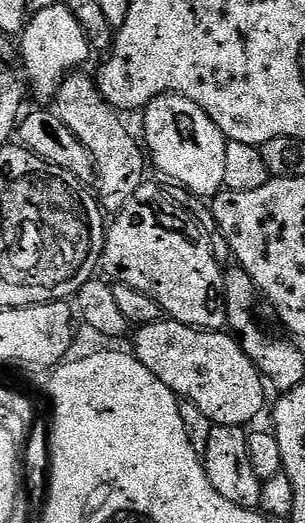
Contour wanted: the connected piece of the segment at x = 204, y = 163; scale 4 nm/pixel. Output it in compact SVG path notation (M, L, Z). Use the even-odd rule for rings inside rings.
M174 94L159 96L147 105L142 116L142 139L150 163L152 160L169 179L176 180L195 196L214 198L224 191L225 150L229 141L197 102Z

